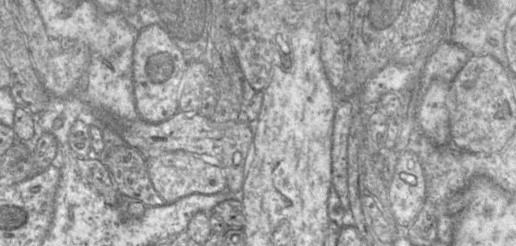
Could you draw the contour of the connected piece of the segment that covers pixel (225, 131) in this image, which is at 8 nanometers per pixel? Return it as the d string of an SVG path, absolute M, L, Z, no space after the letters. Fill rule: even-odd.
M178 111L170 119L157 124L138 118L120 127L120 132L125 143L137 149L145 160L174 151L212 156L216 165L223 170L227 189L234 194L239 194L242 190L245 181L244 166L254 137L254 125L246 120L217 123L200 113Z

